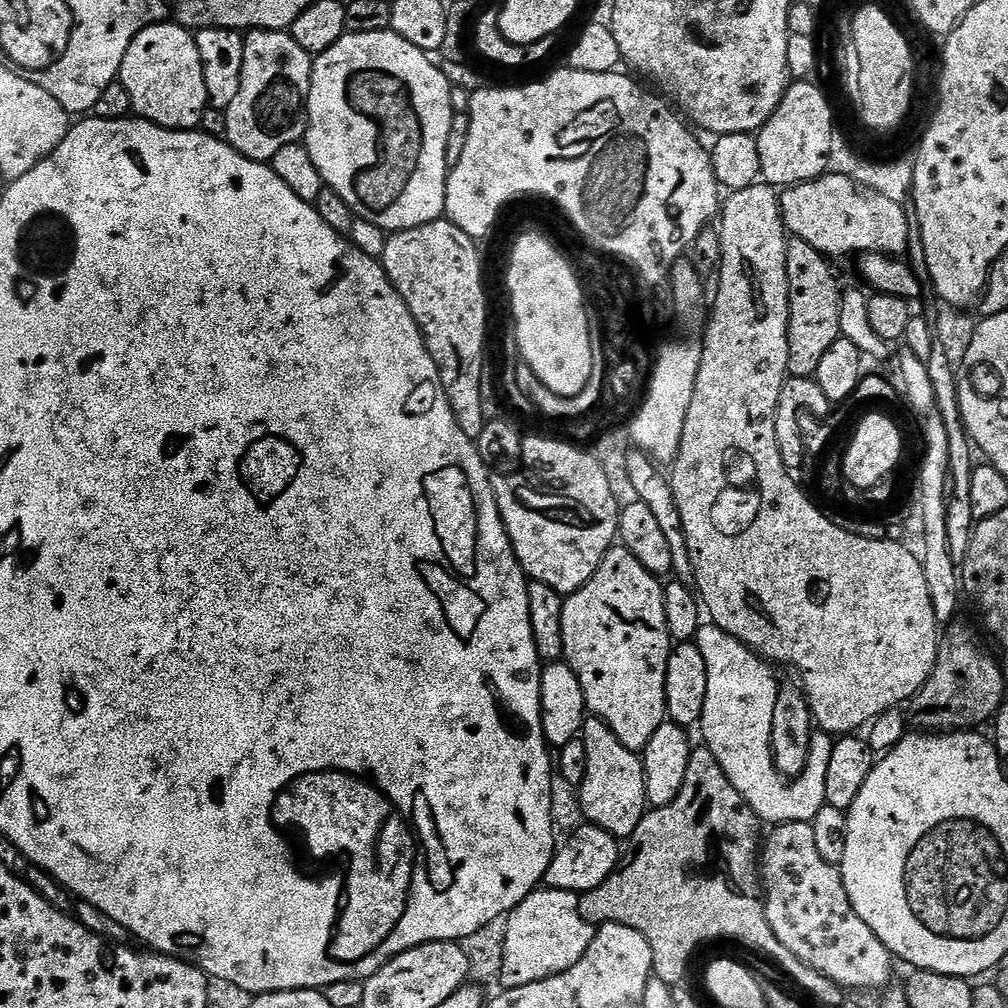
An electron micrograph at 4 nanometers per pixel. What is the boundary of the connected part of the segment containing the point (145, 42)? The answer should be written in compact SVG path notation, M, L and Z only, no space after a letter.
M180 24L143 28L130 42L126 58L122 58L118 82L130 94L133 113L163 128L199 129L202 114L210 107L206 78L202 78L202 54L198 54L195 35Z

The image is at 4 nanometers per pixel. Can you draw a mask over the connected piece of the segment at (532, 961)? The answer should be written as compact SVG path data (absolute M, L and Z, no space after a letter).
M541 886L531 892L514 911L507 915L505 954L502 957L501 986L517 988L530 986L530 982L542 982L546 978L554 978L554 974L562 974L586 954L590 942L596 936L596 928L580 913L580 896L575 892Z

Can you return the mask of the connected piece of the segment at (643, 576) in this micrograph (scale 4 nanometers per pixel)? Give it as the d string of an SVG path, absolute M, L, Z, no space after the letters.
M614 546L602 558L598 570L564 601L562 610L562 642L564 660L578 674L584 707L595 719L602 721L626 746L626 750L643 753L654 738L654 730L666 723L666 666L674 641L666 626L664 584L652 576L623 546Z

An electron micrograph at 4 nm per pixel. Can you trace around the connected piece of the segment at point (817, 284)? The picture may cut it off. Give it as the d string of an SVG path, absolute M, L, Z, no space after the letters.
M789 239L786 246L786 278L790 286L788 319L788 375L815 377L826 350L841 339L839 310L842 287L832 273L829 257L823 256L810 242Z

